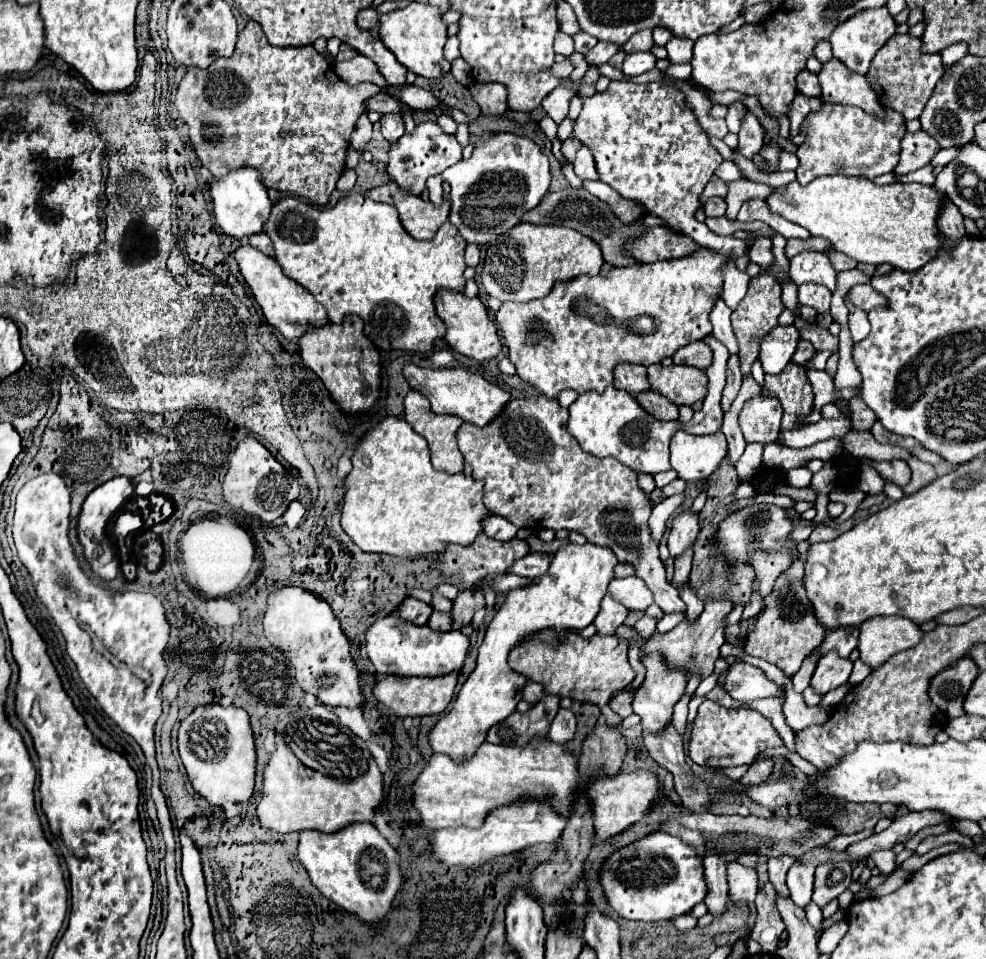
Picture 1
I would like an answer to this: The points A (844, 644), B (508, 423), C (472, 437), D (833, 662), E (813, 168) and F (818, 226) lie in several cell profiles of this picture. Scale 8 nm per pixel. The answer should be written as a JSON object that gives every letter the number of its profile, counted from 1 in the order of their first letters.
{"A":1,"B":2,"C":2,"D":3,"E":4,"F":5}

